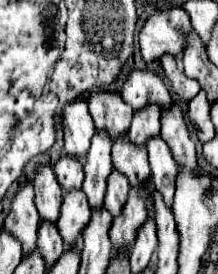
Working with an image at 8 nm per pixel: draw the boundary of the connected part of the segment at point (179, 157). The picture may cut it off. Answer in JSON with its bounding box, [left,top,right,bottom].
[161,104,197,172]

